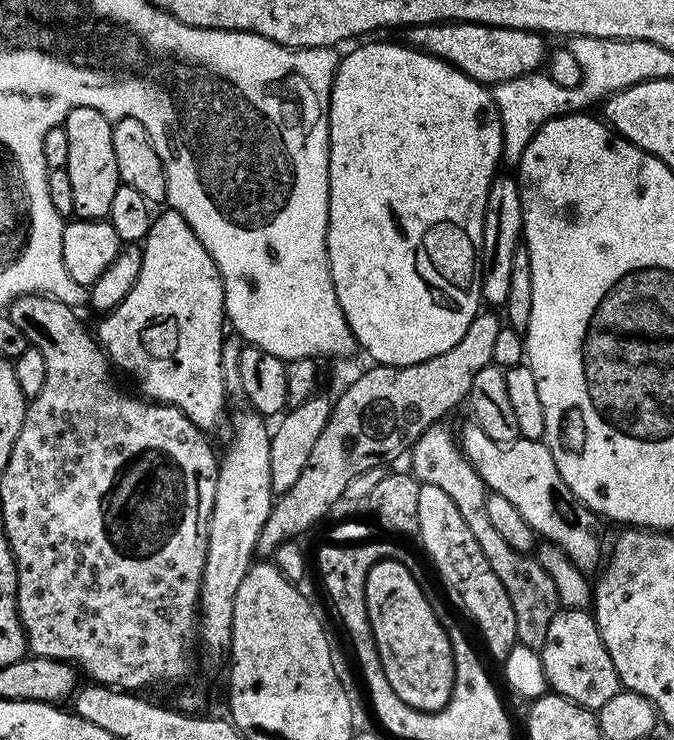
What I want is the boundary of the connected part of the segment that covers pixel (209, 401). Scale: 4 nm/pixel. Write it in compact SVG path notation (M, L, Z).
M164 210L161 216L159 213L153 219L142 241L142 270L138 282L113 312L101 315L99 320L94 335L100 347L119 371L121 368L129 372L140 383L139 391L149 401L173 404L201 430L209 430L223 418L226 405L222 378L222 350L226 346L224 283L214 258L210 258L206 246L198 242L198 234L194 234L190 222L186 222L182 214Z

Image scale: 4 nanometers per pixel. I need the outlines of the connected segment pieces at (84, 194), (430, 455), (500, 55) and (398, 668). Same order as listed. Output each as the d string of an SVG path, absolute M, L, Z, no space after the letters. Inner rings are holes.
M75 108L62 127L70 141L68 173L74 189L74 213L82 220L102 220L110 214L114 190L120 185L118 162L114 159L113 121L100 113L99 108Z
M447 423L432 424L417 438L410 449L412 465L410 471L421 484L438 486L454 502L454 506L462 514L462 522L474 534L478 542L480 556L486 558L490 570L494 570L494 578L502 582L502 590L506 590L510 598L512 621L518 625L515 639L522 646L530 646L530 650L539 652L546 642L550 622L554 614L558 614L561 605L558 589L553 578L546 572L538 560L527 552L514 550L498 534L498 529L490 522L490 514L486 511L486 502L490 495L488 487L482 482L478 470L466 458L460 446L457 433L447 428Z
M446 20L439 24L413 24L407 32L406 40L411 47L445 60L485 86L495 86L519 76L531 76L546 60L545 37L526 28L475 24L473 20Z
M382 558L366 574L366 610L368 621L372 627L372 637L378 650L378 658L382 670L386 674L386 682L394 686L394 694L406 702L414 710L437 712L446 706L452 693L454 682L454 662L452 647L448 641L448 631L440 624L436 609L426 602L426 594L418 586L418 582L397 560Z

